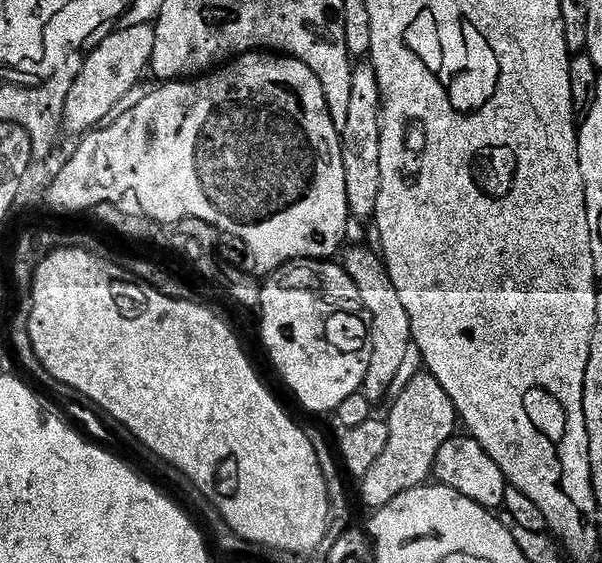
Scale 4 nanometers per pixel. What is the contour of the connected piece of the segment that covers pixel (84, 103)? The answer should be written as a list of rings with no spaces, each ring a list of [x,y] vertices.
[[[151,23],[124,25],[120,31],[106,35],[98,40],[100,43],[91,52],[86,52],[83,68],[69,89],[69,97],[65,97],[63,126],[68,132],[71,130],[75,137],[82,137],[106,124],[116,114],[115,106],[138,85],[153,57],[155,29]]]

